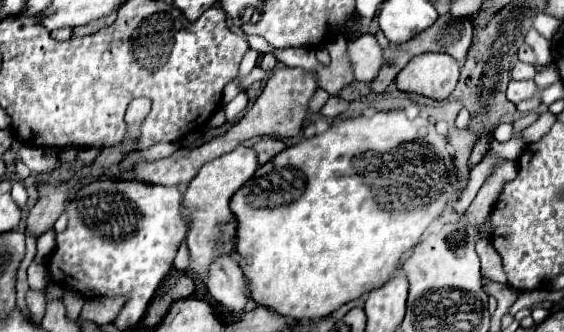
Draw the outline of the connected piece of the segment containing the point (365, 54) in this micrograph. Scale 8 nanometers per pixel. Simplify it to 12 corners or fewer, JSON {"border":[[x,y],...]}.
{"border":[[375,35],[347,43],[357,81],[373,81],[383,67]]}

